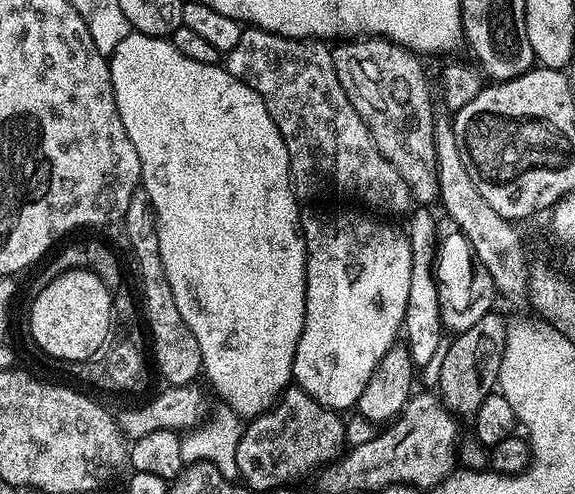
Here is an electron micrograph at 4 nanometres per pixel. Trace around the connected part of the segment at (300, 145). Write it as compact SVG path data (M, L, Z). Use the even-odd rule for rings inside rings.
M247 26L237 46L226 53L225 67L263 99L273 122L277 122L289 150L291 187L300 201L326 192L344 192L383 212L412 211L413 197L405 178L377 150L367 124L353 110L353 102L337 78L331 48L324 41L285 38Z

